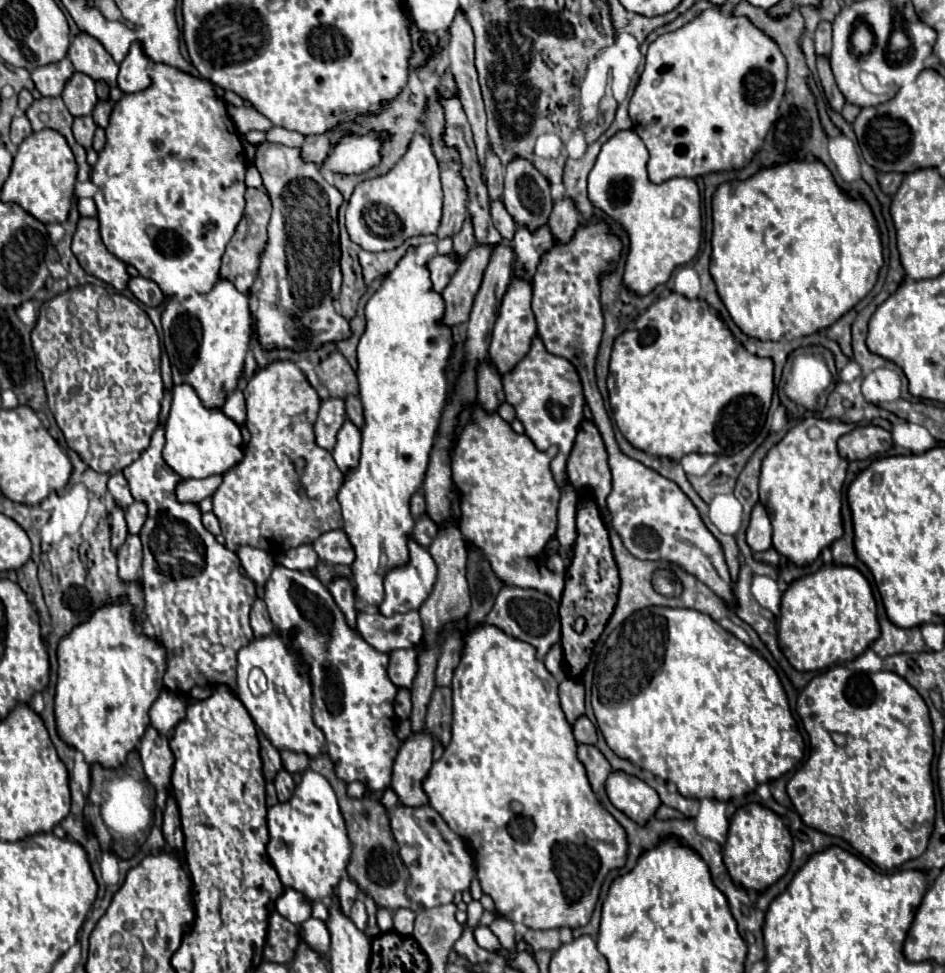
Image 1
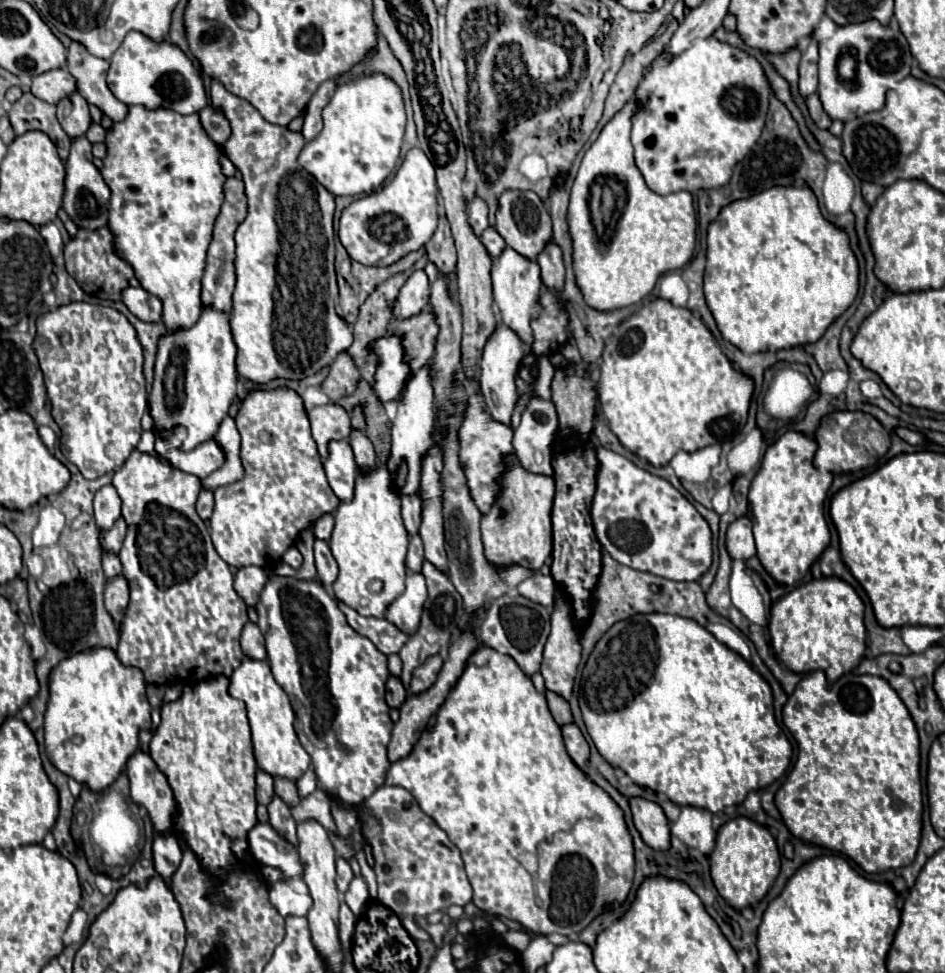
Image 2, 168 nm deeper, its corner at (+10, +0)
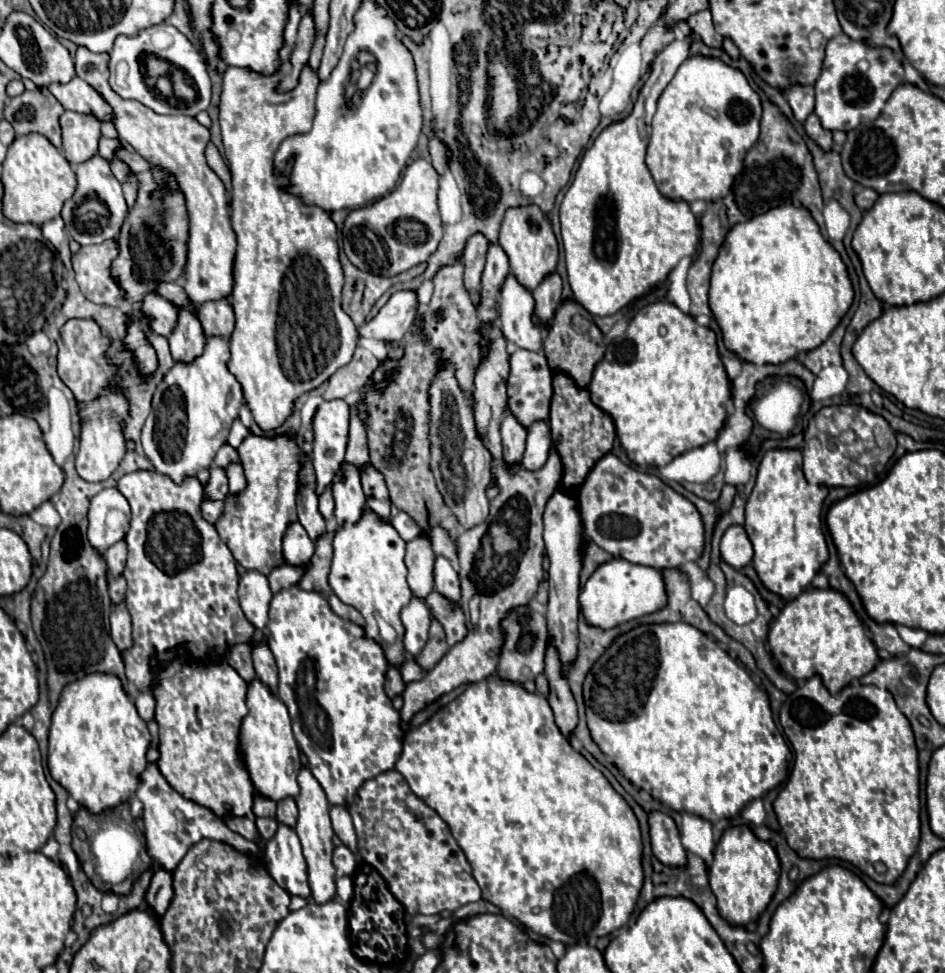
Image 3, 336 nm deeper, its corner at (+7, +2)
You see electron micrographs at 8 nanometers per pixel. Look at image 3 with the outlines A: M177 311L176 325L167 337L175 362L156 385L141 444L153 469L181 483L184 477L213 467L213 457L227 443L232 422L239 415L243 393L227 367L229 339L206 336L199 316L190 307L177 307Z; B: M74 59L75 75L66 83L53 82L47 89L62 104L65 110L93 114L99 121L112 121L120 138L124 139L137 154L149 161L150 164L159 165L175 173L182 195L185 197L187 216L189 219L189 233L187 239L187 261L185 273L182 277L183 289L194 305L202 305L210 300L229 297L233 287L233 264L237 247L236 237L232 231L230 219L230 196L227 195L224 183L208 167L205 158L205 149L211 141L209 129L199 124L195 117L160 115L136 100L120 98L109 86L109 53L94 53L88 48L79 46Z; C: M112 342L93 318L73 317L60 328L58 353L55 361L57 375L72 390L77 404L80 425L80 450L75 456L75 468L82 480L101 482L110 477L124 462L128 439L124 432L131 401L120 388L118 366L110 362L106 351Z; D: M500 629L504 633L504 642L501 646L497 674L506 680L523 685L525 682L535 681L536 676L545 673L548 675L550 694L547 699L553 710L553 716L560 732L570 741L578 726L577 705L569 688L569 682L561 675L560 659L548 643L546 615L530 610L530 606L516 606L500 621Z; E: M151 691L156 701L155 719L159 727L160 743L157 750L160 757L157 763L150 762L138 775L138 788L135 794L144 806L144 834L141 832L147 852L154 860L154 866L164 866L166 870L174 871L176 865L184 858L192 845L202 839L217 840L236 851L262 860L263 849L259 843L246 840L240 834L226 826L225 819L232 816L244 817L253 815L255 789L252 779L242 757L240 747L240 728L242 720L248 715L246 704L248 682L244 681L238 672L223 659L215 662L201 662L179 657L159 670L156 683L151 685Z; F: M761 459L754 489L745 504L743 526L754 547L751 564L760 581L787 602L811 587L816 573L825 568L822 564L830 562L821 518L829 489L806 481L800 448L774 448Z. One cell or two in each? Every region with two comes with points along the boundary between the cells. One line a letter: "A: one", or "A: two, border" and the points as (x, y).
A: two, border (207, 336), (199, 355), (195, 355), (190, 360), (175, 361)
B: two, border (75, 75), (83, 79), (108, 105), (111, 110), (111, 120)
C: one
D: two, border (548, 646), (544, 654), (545, 672)
E: two, border (157, 763), (160, 774), (179, 793), (185, 798), (206, 807), (215, 817), (223, 820)
F: one

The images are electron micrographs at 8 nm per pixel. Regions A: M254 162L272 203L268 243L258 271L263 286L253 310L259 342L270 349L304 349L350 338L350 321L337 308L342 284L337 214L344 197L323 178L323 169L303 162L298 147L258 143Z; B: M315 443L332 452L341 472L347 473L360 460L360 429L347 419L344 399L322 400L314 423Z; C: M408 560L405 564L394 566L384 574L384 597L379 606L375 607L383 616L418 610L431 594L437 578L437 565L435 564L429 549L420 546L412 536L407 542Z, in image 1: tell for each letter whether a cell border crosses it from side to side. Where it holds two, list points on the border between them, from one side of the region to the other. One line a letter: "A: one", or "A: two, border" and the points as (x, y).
A: one
B: two, border (346, 418), (336, 434), (336, 441), (332, 451)
C: one

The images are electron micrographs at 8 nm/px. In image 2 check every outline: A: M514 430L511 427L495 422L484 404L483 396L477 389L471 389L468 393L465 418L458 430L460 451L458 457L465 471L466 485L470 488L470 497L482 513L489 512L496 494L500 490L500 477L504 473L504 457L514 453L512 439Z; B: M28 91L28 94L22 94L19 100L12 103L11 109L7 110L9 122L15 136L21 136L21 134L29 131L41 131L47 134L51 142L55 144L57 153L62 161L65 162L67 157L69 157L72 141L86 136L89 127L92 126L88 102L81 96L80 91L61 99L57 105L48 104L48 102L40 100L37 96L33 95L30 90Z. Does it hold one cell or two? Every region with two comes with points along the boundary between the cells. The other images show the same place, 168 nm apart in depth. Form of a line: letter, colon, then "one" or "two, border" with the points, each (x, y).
A: one
B: two, border (56, 105), (56, 120), (66, 135), (72, 140)

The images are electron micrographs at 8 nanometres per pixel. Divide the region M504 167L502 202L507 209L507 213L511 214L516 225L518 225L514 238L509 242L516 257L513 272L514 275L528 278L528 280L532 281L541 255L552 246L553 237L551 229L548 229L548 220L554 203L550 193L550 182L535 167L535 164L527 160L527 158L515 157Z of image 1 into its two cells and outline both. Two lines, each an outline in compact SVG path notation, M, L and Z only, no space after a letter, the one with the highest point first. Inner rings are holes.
M515 157L505 167L503 205L511 214L516 225L526 225L528 229L538 229L538 226L548 225L553 206L550 193L550 182L527 158Z
M518 225L514 238L509 242L516 257L514 275L532 281L541 255L551 248L552 240L548 225L538 226L538 229L528 229L526 225Z

